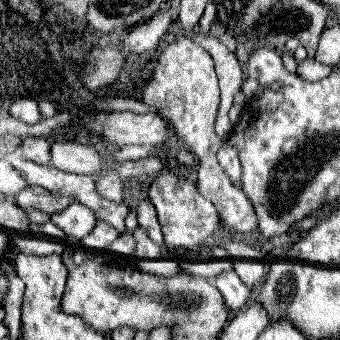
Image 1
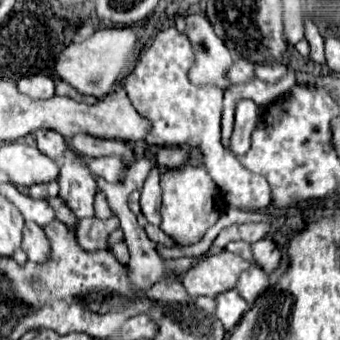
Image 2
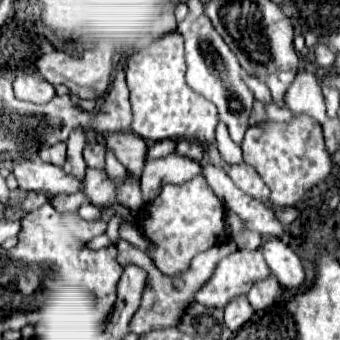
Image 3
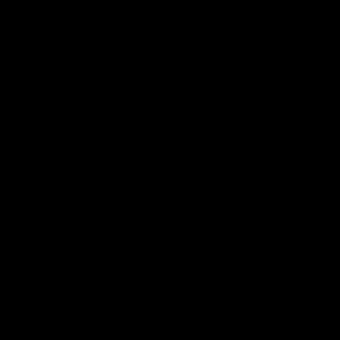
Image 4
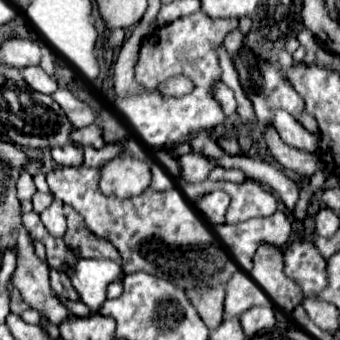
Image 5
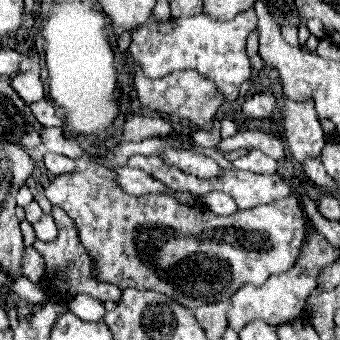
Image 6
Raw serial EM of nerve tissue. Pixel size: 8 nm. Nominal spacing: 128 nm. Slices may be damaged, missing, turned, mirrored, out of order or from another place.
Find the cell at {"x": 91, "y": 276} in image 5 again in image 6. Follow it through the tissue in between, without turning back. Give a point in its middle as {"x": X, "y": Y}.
{"x": 86, "y": 308}

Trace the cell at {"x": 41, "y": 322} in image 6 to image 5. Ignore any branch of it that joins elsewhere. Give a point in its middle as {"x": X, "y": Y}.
{"x": 27, "y": 333}

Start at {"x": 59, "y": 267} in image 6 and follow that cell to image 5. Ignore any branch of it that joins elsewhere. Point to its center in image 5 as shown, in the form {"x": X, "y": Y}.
{"x": 79, "y": 236}

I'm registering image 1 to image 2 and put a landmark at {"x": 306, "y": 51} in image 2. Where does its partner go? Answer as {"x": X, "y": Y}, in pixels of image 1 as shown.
{"x": 303, "y": 54}

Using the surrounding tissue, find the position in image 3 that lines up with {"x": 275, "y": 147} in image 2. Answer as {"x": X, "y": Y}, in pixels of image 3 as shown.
{"x": 271, "y": 145}

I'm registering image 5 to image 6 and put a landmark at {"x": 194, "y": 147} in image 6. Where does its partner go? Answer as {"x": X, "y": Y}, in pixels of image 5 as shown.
{"x": 184, "y": 157}

